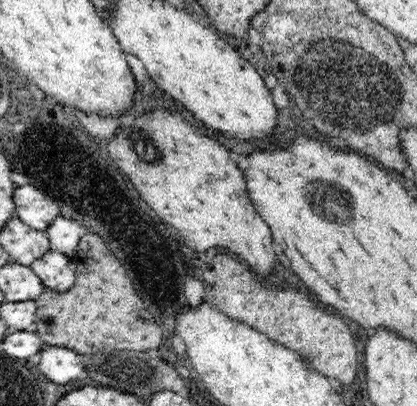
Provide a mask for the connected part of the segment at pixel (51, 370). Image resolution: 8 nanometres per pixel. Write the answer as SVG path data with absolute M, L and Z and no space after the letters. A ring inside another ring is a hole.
M47 345L39 351L39 370L57 384L67 384L85 372L85 362L81 356L69 348Z

